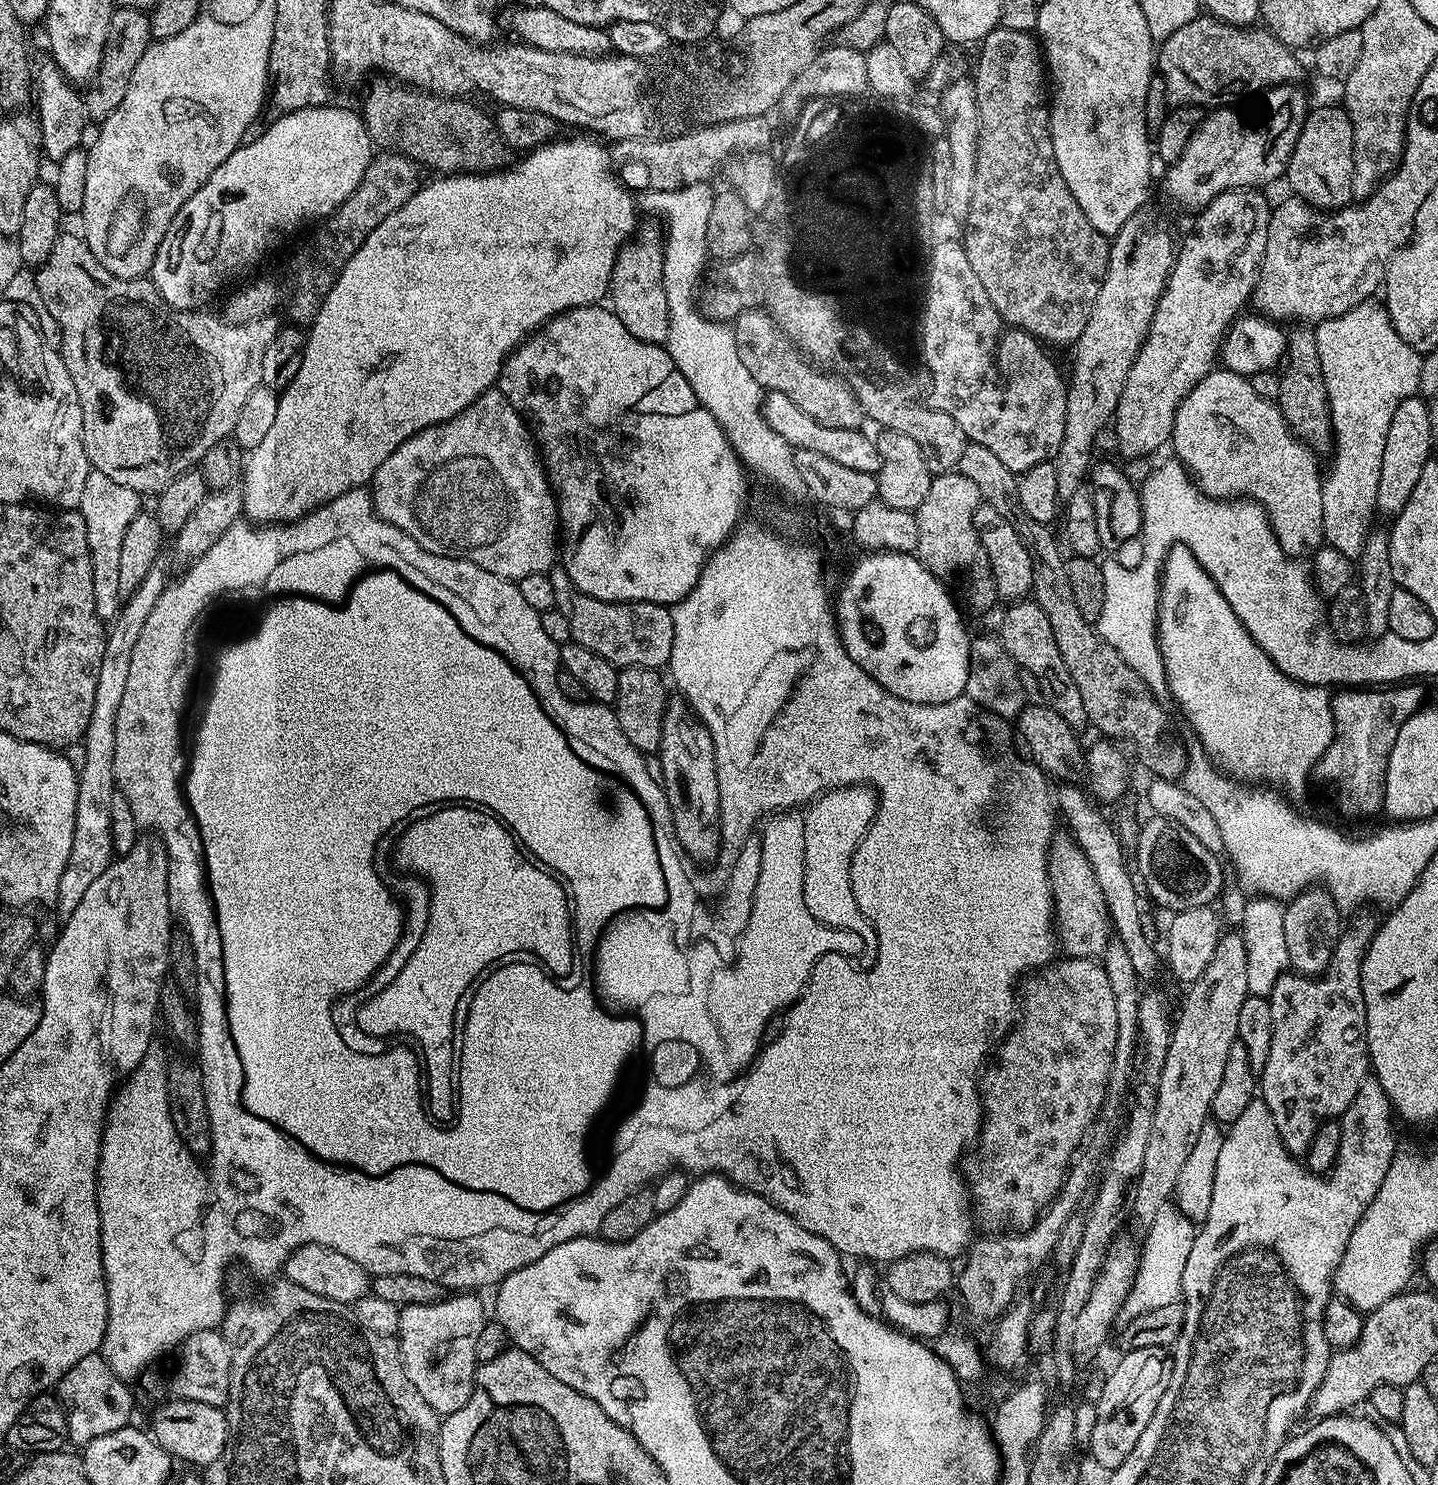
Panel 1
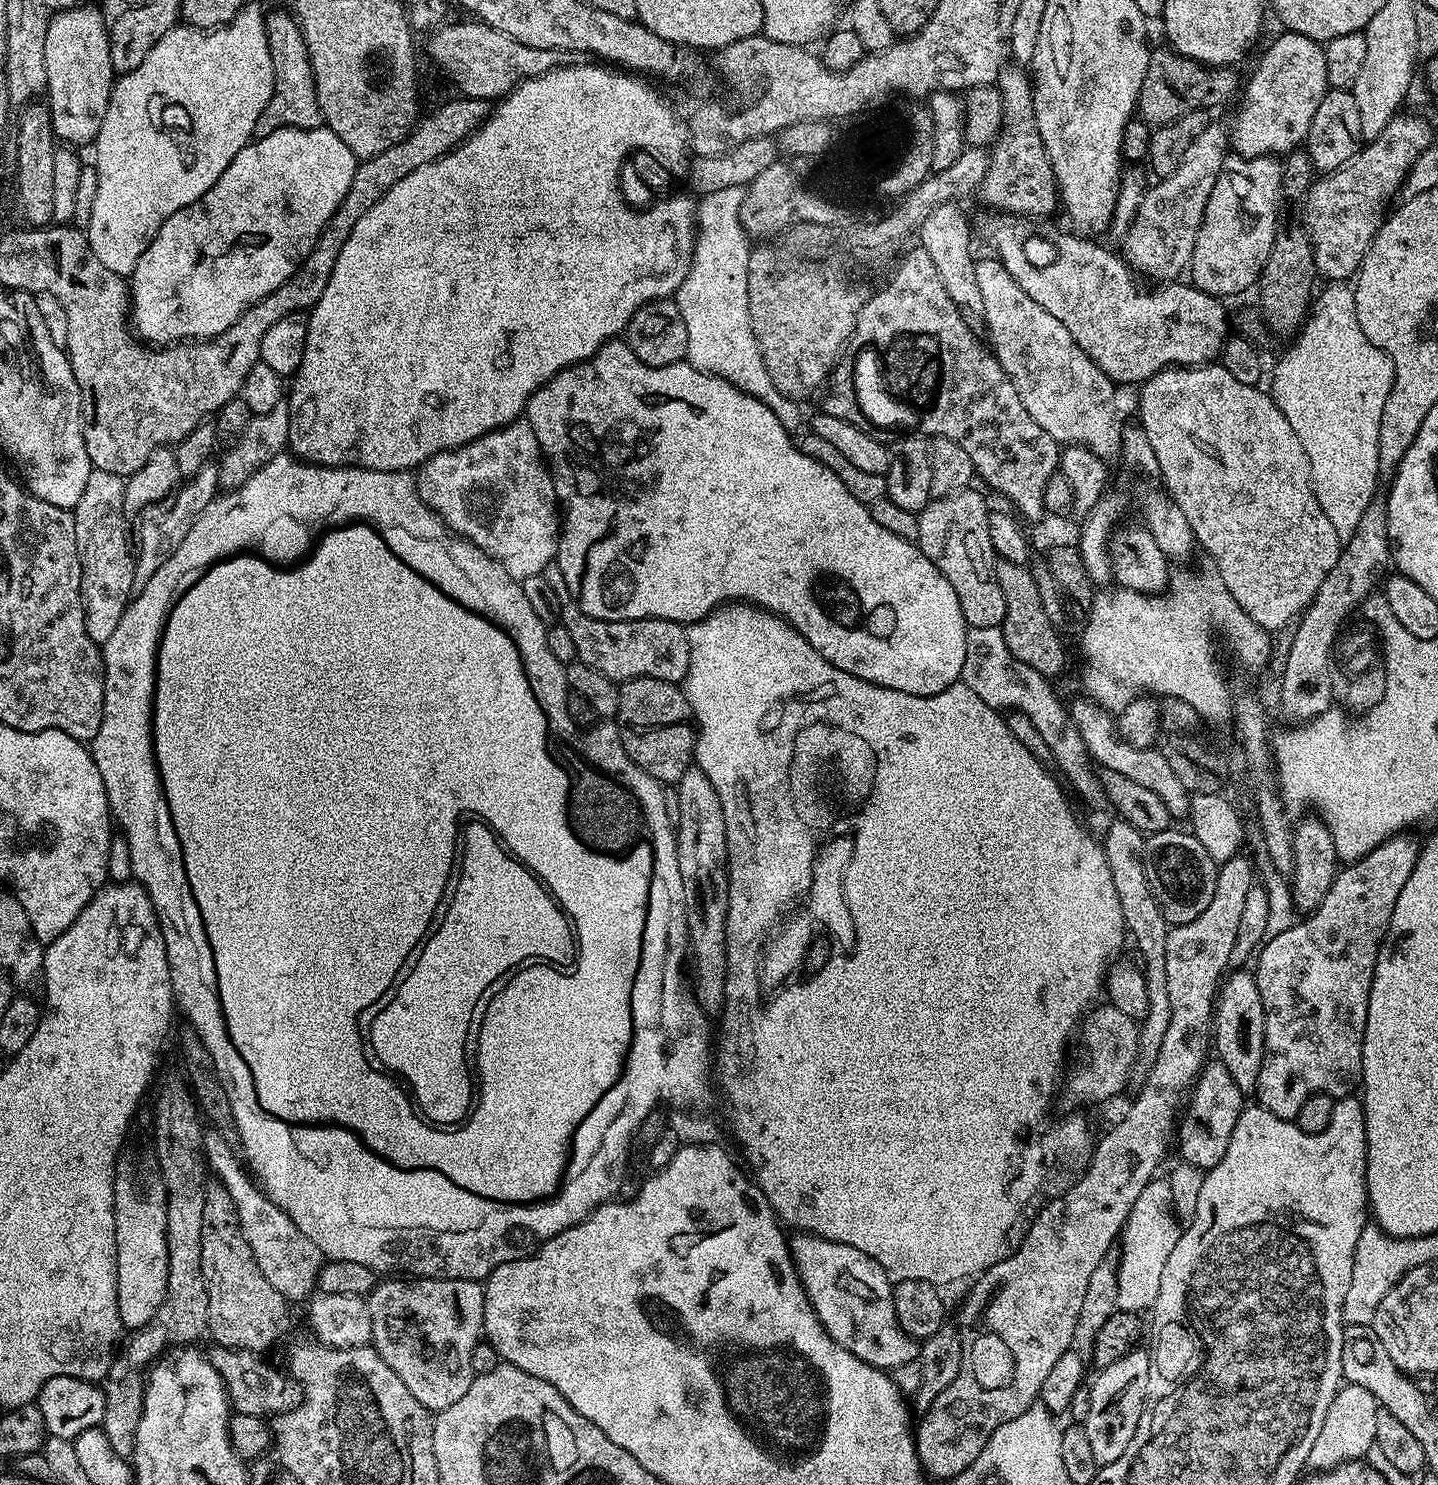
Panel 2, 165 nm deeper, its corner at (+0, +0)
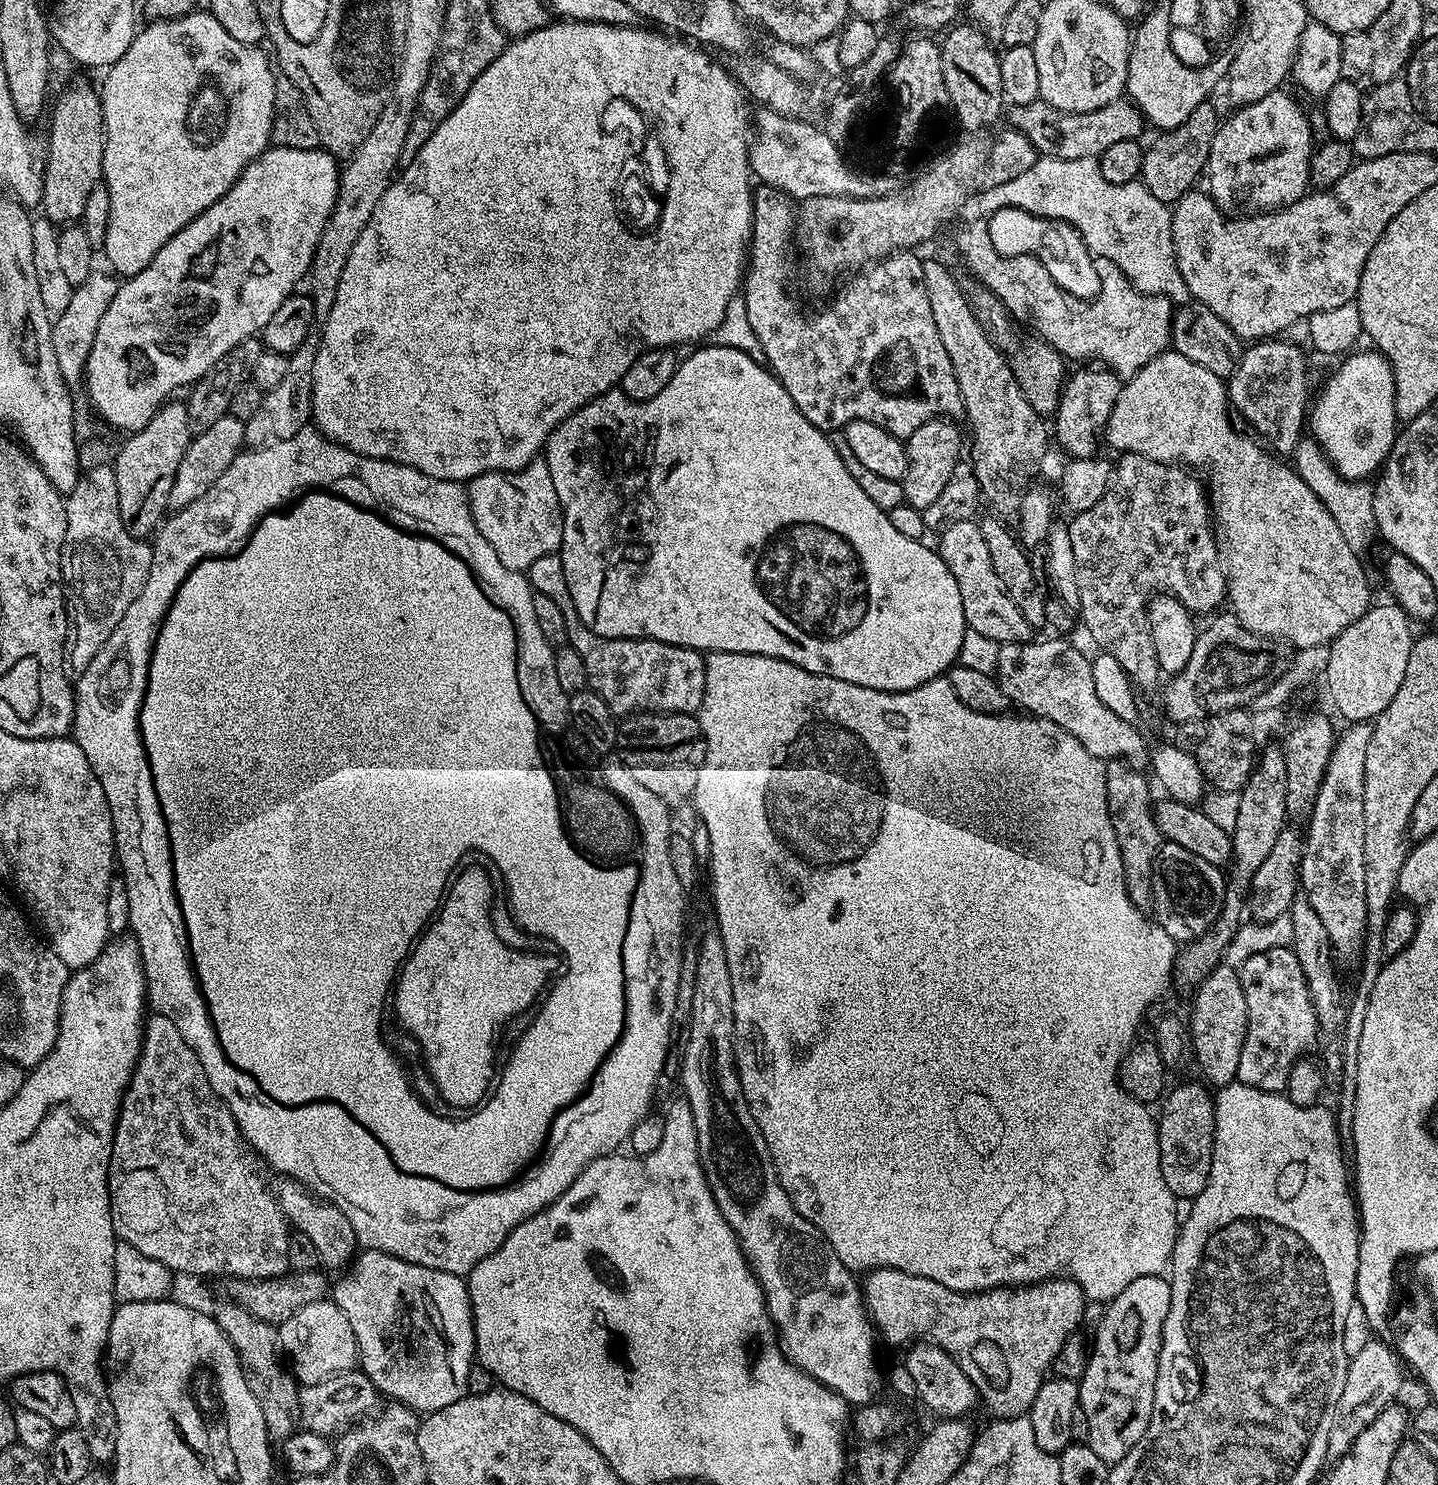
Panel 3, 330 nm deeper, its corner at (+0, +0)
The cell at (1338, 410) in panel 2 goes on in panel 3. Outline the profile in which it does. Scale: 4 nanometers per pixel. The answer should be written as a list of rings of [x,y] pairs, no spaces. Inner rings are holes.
[[[1302,438],[1296,443],[1294,453],[1294,467],[1297,474],[1318,494],[1318,498],[1330,510],[1330,514],[1338,523],[1342,536],[1350,544],[1356,555],[1361,555],[1372,542],[1370,534],[1375,531],[1376,519],[1374,518],[1374,498],[1372,497],[1373,485],[1363,480],[1348,480],[1339,476],[1332,463],[1324,457],[1320,447],[1311,438]]]

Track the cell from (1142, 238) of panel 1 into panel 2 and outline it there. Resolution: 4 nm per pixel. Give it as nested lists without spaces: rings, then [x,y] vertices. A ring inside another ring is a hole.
[[[1209,122],[1206,130],[1194,138],[1190,150],[1182,158],[1174,174],[1157,179],[1144,193],[1136,211],[1136,217],[1122,237],[1122,256],[1133,272],[1141,277],[1149,276],[1152,282],[1176,282],[1189,271],[1194,242],[1198,242],[1198,230],[1206,214],[1206,202],[1210,202],[1210,190],[1218,182],[1230,156],[1230,132],[1216,122]]]

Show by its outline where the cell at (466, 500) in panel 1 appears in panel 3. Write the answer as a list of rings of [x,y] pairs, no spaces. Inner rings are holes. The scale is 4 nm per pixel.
[[[531,460],[526,467],[516,472],[487,472],[475,476],[467,481],[466,491],[472,517],[482,538],[486,538],[490,546],[494,546],[494,554],[498,554],[498,558],[502,558],[502,563],[510,566],[510,570],[527,573],[528,568],[534,566],[536,559],[543,558],[551,552],[559,553],[564,529],[564,512],[560,509],[558,490],[554,490],[554,478],[550,478],[547,460]]]

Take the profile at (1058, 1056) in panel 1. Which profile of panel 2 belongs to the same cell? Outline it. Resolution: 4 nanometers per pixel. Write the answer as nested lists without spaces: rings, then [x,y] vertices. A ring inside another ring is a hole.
[[[1111,1002],[1093,1007],[1083,1017],[1082,1024],[1083,1028],[1085,1026],[1084,1040],[1088,1043],[1088,1061],[1078,1065],[1072,1077],[1070,1072],[1066,1088],[1068,1084],[1068,1096],[1076,1104],[1100,1104],[1103,1100],[1114,1099],[1124,1087],[1129,1087],[1132,1067],[1138,1058],[1140,1026]]]

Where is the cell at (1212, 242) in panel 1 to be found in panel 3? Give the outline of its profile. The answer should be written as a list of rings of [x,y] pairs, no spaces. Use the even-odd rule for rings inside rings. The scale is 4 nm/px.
[[[1277,90],[1266,94],[1266,98],[1258,98],[1258,102],[1237,107],[1235,111],[1229,120],[1225,119],[1217,128],[1210,146],[1206,172],[1212,175],[1212,200],[1221,210],[1244,207],[1244,210],[1256,212],[1271,212],[1301,200],[1310,188],[1313,147],[1305,109],[1300,109],[1295,98],[1287,96],[1284,90]]]

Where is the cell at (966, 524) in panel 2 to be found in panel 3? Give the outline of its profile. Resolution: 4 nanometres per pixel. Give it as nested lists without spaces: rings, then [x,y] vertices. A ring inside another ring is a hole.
[[[975,519],[954,522],[943,529],[939,536],[940,557],[942,562],[946,562],[950,574],[954,574],[954,582],[958,582],[958,594],[962,594],[962,614],[965,625],[973,628],[985,638],[992,638],[999,645],[1023,644],[1031,641],[1033,639],[1032,632],[1034,632],[1033,625],[1028,624],[1026,618],[1022,618],[1022,610],[1018,610],[1018,606],[1014,606],[1014,598],[1010,598],[1010,594],[1002,586],[998,574],[994,574],[994,565],[990,563],[990,549],[986,547],[986,538],[982,538],[979,523]]]

